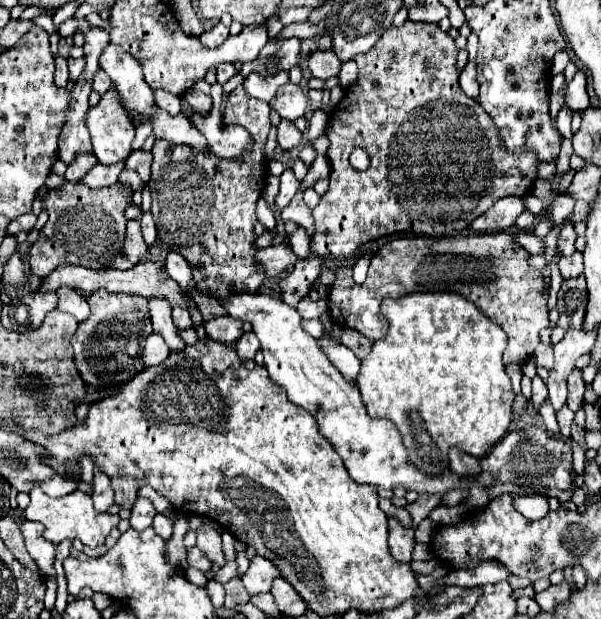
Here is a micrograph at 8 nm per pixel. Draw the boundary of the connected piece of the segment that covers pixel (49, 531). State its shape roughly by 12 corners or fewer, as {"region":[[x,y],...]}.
{"region":[[32,488],[24,516],[44,538],[104,544],[120,516],[96,512],[80,490],[50,498]]}

